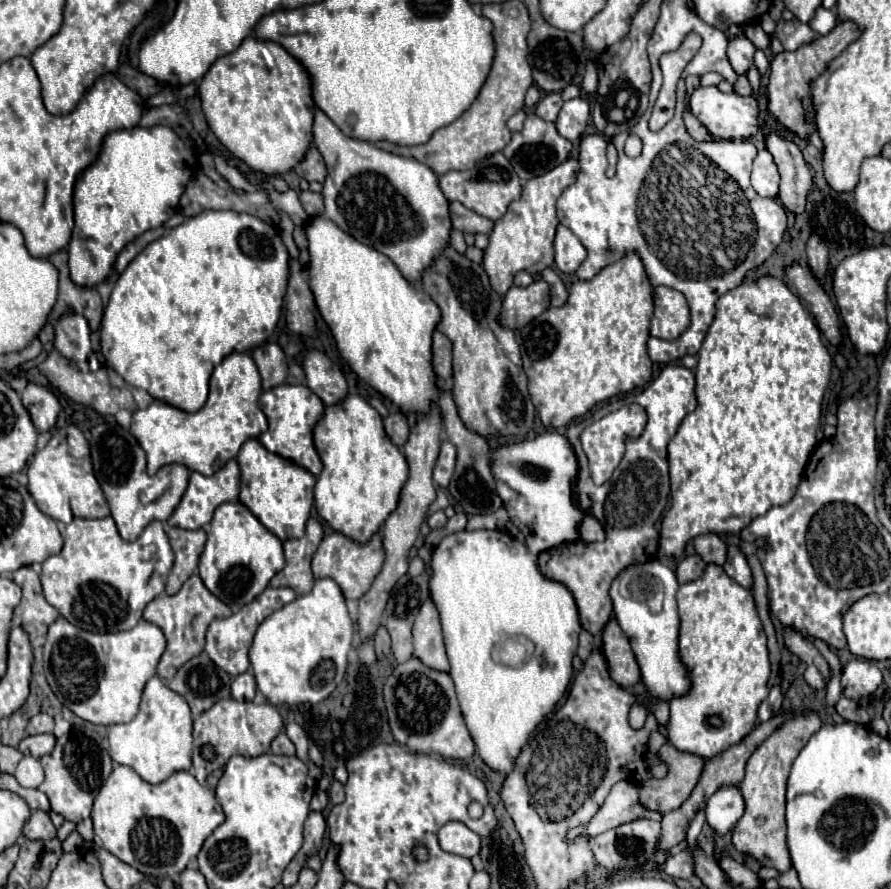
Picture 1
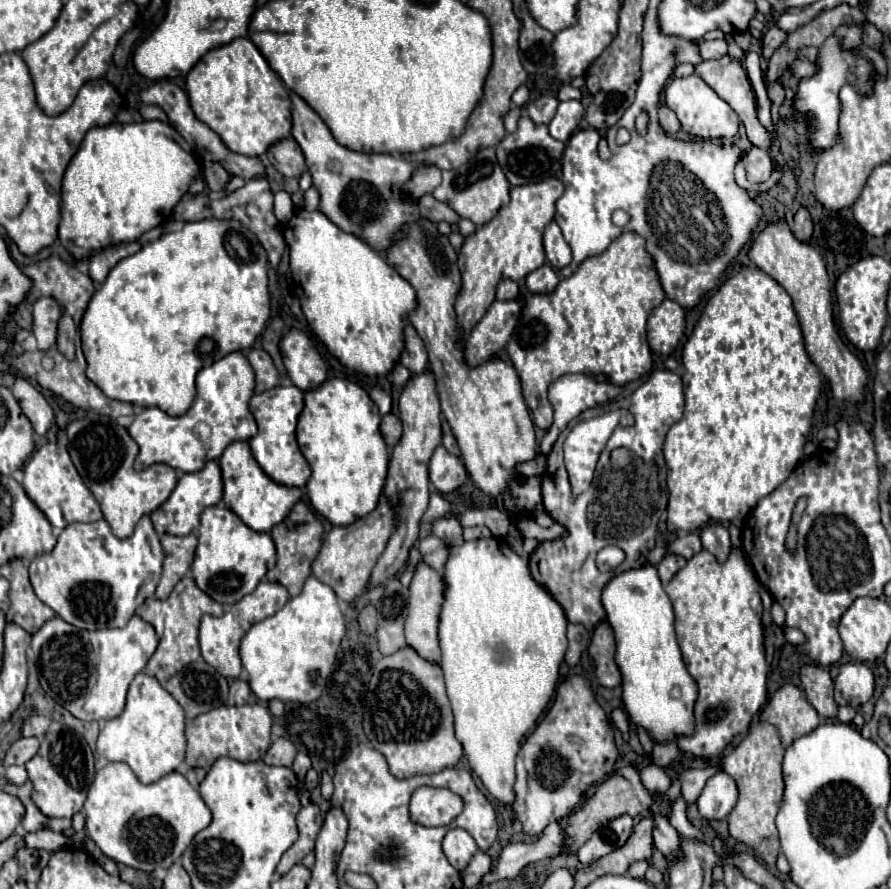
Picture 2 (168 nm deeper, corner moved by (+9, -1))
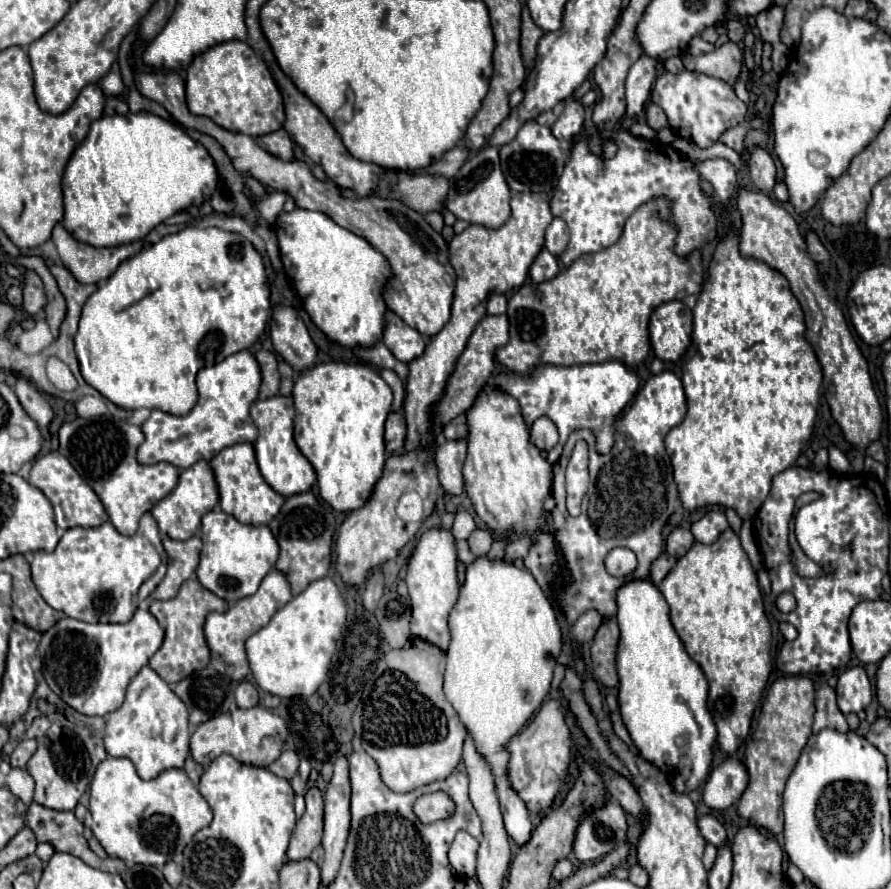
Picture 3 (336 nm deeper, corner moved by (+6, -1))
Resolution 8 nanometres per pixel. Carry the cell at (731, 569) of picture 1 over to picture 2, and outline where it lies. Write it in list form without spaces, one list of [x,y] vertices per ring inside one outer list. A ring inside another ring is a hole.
[[[709,523],[707,527],[701,529],[699,533],[703,549],[713,553],[719,561],[725,561],[729,551],[731,551],[731,541],[729,541],[729,531],[721,523]]]

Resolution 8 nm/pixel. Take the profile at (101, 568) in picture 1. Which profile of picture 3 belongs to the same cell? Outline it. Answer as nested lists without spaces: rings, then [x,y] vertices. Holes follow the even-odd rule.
[[[146,513],[142,517],[140,529],[130,537],[120,535],[110,521],[106,521],[104,525],[98,525],[98,527],[90,527],[90,529],[72,527],[62,535],[54,553],[44,553],[44,551],[34,553],[34,559],[30,563],[32,579],[34,579],[40,595],[44,597],[44,601],[54,609],[64,611],[72,619],[86,621],[86,623],[128,623],[136,611],[138,587],[160,565],[160,555],[154,549],[154,545],[148,541],[148,537],[152,537],[152,535],[156,537],[158,533],[156,533],[156,521],[150,513]]]

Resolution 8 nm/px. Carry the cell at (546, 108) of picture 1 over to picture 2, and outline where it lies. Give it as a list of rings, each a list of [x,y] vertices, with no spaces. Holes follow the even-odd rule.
[[[543,95],[543,97],[535,99],[535,101],[531,101],[531,103],[525,107],[525,111],[527,111],[527,115],[529,115],[535,123],[549,123],[549,121],[553,119],[555,111],[557,111],[557,105],[559,105],[559,101],[557,101],[555,97]]]

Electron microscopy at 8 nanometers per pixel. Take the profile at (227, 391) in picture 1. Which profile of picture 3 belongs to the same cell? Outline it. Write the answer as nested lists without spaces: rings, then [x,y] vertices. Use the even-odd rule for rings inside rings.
[[[240,351],[226,357],[222,363],[202,367],[196,381],[200,383],[200,397],[188,415],[176,417],[154,409],[144,421],[142,433],[146,441],[138,447],[138,461],[142,465],[166,461],[178,469],[188,469],[200,459],[210,461],[228,445],[256,441],[258,429],[250,417],[250,405],[258,397],[260,367],[254,355],[250,351]]]

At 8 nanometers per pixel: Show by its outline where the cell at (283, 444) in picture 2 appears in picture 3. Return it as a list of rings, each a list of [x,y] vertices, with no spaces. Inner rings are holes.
[[[276,395],[276,397],[268,397],[264,401],[258,399],[252,405],[250,415],[252,415],[259,431],[258,438],[254,443],[254,450],[260,473],[266,479],[266,483],[284,497],[310,491],[316,481],[316,471],[294,443],[294,433],[292,433],[292,429],[294,429],[294,419],[292,419],[294,417],[294,403],[292,403],[292,397]]]

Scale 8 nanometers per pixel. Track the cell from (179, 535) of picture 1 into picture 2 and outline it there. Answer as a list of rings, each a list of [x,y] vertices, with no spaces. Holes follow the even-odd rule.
[[[163,535],[161,545],[165,551],[165,563],[163,563],[163,575],[155,595],[157,599],[167,599],[173,587],[177,585],[177,581],[189,573],[189,567],[195,557],[197,537],[195,535],[185,535],[185,537]]]

